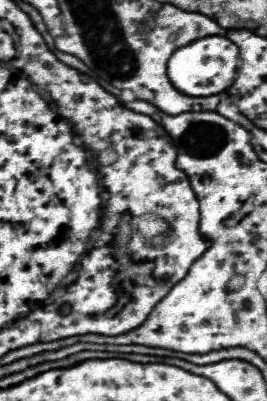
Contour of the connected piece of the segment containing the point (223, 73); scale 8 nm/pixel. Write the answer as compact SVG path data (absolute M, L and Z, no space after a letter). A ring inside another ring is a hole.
M209 35L175 49L167 61L167 77L181 93L193 97L207 97L207 95L223 93L233 85L237 65L239 65L237 45L227 37Z

